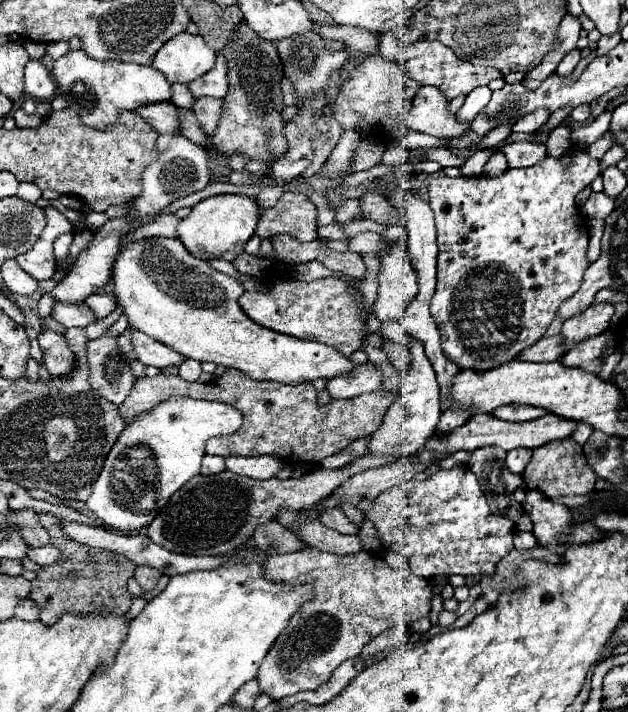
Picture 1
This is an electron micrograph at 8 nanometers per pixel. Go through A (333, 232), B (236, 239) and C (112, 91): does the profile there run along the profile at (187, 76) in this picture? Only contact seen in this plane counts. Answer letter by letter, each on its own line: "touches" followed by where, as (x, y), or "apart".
A: apart
B: apart
C: touches (162, 73)

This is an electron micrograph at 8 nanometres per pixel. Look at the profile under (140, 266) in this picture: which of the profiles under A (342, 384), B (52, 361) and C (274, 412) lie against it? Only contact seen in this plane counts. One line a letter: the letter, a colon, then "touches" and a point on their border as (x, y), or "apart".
A: touches (342, 374)
B: apart
C: touches (267, 379)

